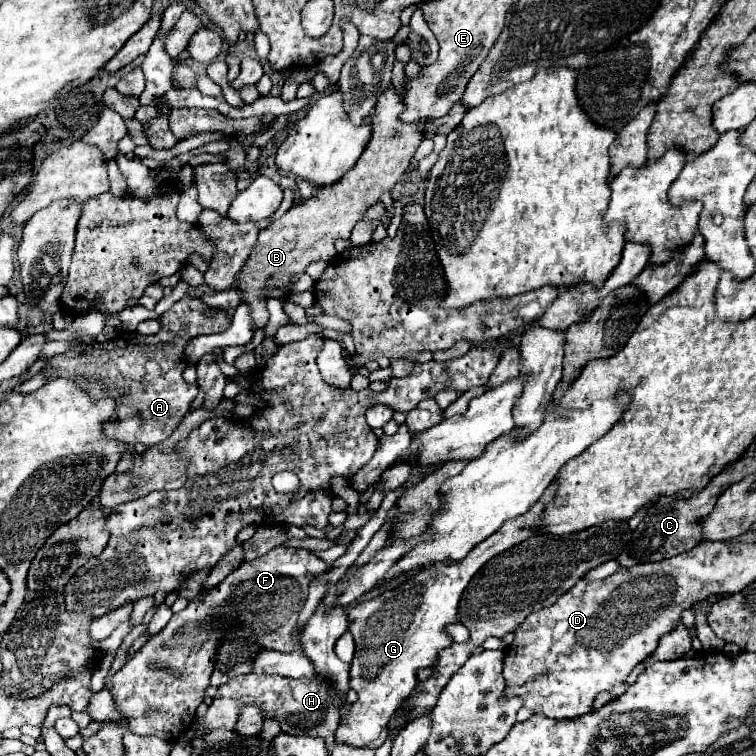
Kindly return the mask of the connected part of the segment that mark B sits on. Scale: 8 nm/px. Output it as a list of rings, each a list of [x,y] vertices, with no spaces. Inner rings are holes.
[[[391,88],[377,102],[375,114],[371,116],[371,140],[367,142],[357,164],[339,182],[335,182],[335,186],[319,188],[313,198],[287,210],[279,220],[271,222],[265,230],[259,232],[255,250],[247,258],[237,280],[237,290],[243,292],[241,302],[251,308],[253,330],[263,328],[269,320],[265,300],[271,294],[265,292],[265,288],[271,286],[291,292],[295,274],[303,274],[311,262],[331,260],[337,254],[335,240],[349,238],[353,226],[363,218],[363,214],[379,202],[383,192],[391,192],[407,172],[415,150],[423,140],[421,128],[425,122],[403,124],[399,122],[401,112],[403,96],[397,96],[395,88]]]

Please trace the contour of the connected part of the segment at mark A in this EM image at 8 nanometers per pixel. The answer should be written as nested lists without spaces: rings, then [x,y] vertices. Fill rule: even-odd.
[[[187,294],[161,316],[161,330],[155,336],[121,330],[107,342],[73,342],[67,352],[49,358],[41,372],[47,376],[47,380],[71,378],[73,382],[77,380],[79,384],[85,384],[93,400],[103,396],[101,388],[107,384],[111,388],[109,394],[117,396],[117,406],[113,416],[103,422],[103,434],[131,446],[137,442],[155,446],[173,434],[177,424],[191,410],[191,402],[199,392],[195,384],[187,384],[181,376],[187,368],[187,342],[201,334],[223,332],[231,326],[231,318],[225,310],[217,310],[213,318],[207,316],[205,310],[207,306],[199,298]],[[129,392],[133,392],[131,398]]]

